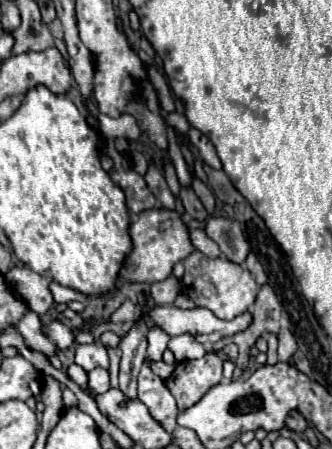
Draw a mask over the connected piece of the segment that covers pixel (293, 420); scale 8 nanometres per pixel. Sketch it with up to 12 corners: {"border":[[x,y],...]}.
{"border":[[296,410],[288,414],[286,426],[294,432],[304,432],[308,426]]}

